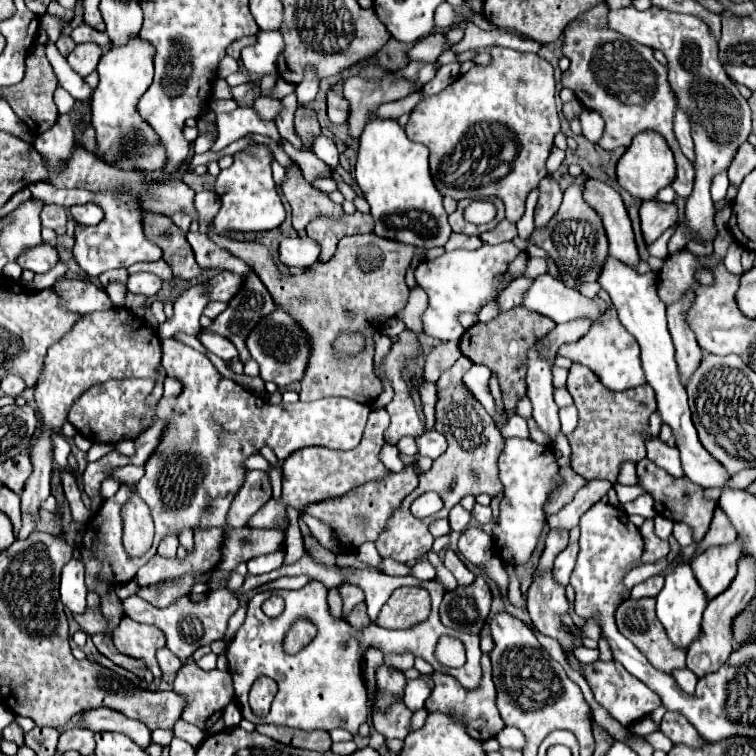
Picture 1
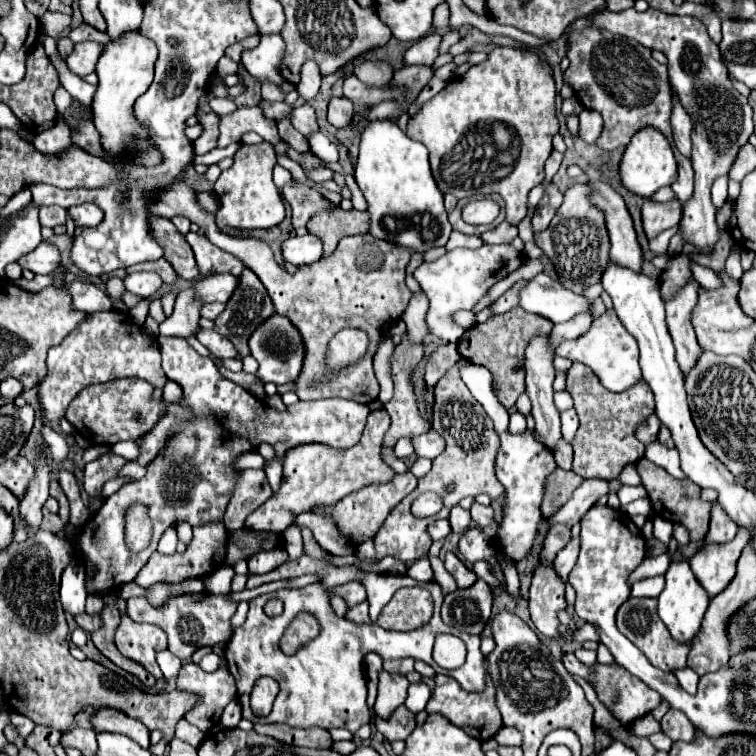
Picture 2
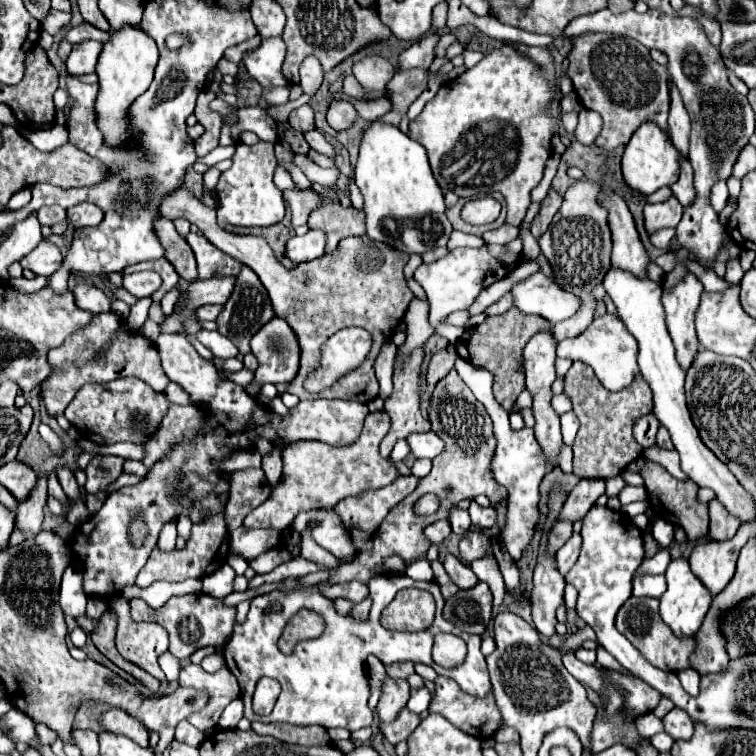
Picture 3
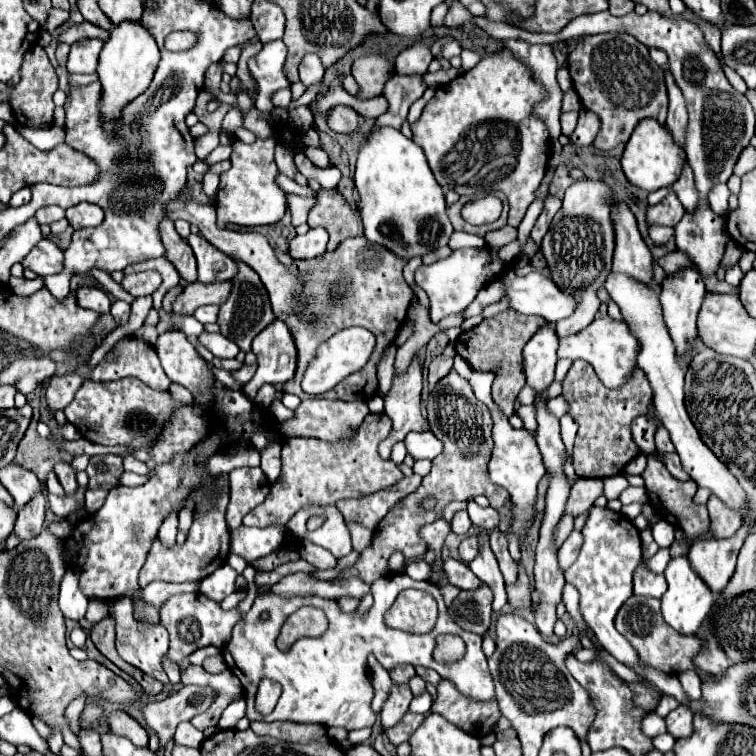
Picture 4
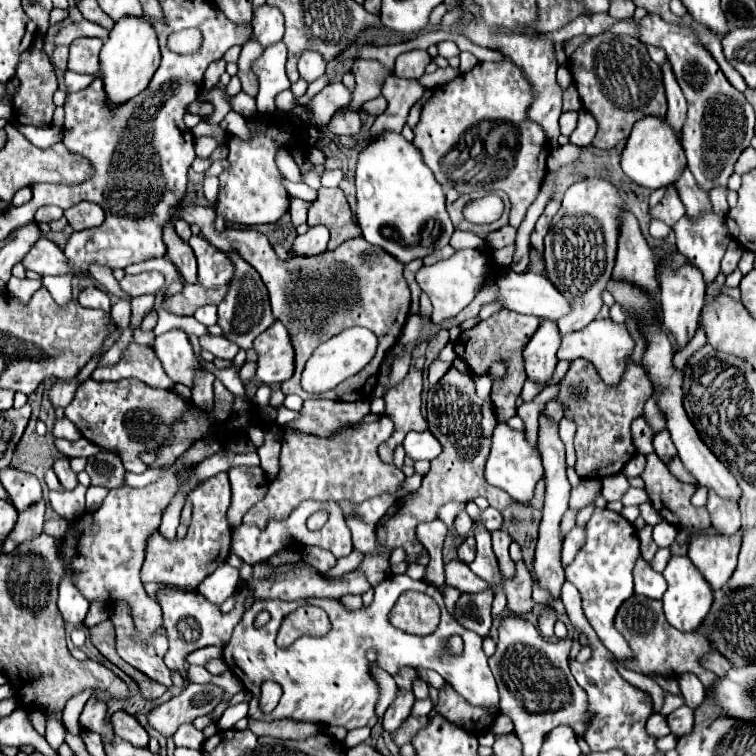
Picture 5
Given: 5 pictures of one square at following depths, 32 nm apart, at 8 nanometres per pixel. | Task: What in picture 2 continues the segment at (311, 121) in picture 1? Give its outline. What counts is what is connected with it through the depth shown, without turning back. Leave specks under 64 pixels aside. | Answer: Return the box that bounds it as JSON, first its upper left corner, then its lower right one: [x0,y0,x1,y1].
[292,106,318,138]

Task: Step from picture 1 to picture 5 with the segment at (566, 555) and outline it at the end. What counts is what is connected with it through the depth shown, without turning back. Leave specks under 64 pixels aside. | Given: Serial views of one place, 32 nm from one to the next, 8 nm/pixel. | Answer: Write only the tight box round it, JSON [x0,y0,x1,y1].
[560,528,584,568]

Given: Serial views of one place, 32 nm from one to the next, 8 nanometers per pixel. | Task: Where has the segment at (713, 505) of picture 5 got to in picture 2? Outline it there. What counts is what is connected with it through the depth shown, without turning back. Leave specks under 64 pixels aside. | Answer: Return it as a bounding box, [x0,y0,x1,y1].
[702,502,738,546]

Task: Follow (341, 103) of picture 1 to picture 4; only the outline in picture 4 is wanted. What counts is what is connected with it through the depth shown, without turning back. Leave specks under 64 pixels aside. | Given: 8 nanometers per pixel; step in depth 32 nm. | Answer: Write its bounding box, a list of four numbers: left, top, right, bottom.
[328,104,358,132]

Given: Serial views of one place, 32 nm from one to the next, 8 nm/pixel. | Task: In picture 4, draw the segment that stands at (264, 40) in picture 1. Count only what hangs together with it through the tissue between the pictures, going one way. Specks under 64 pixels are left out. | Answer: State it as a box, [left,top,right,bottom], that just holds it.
[248,40,290,112]

